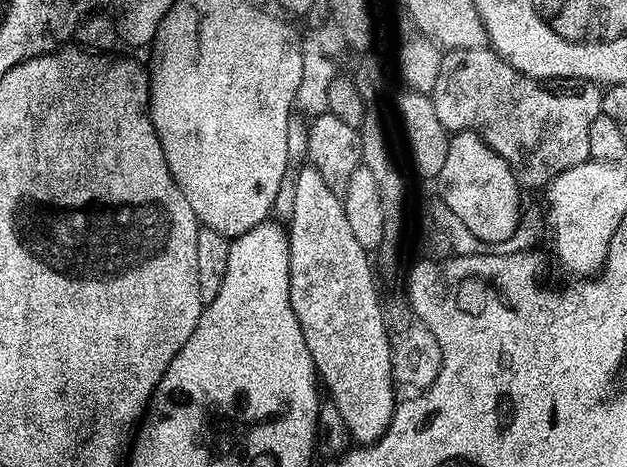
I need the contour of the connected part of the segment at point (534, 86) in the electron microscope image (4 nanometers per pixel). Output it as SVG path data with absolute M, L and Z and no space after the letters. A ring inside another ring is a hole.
M493 48L447 51L440 62L440 74L436 86L429 92L432 106L440 118L440 126L453 134L477 132L483 142L504 158L523 189L545 189L564 170L581 169L582 163L590 160L588 130L592 122L602 115L602 88L592 80L568 80L565 82L543 82L525 76L499 56Z

